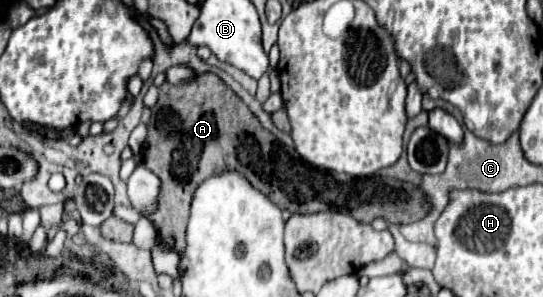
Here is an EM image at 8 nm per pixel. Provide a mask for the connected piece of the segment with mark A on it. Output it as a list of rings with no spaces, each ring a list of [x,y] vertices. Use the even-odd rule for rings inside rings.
[[[213,73],[211,81],[207,75],[195,75],[193,81],[183,85],[171,85],[165,81],[159,91],[159,99],[151,107],[143,155],[147,169],[157,173],[163,181],[159,193],[159,211],[151,215],[151,221],[157,231],[173,233],[173,249],[177,253],[181,253],[185,247],[189,203],[195,187],[211,173],[225,167],[241,171],[255,189],[259,189],[279,207],[293,201],[293,213],[339,211],[363,223],[371,223],[375,217],[383,217],[391,223],[413,223],[429,213],[425,195],[411,183],[371,175],[353,177],[351,189],[349,175],[321,171],[313,165],[307,167],[297,151],[285,147],[271,131],[263,129],[249,107]]]

